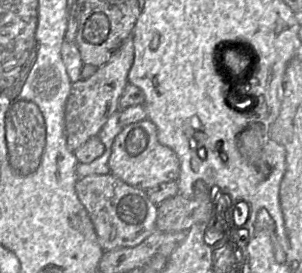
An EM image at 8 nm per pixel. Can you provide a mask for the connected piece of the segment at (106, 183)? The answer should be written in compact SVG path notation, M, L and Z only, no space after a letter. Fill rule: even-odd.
M110 173L81 177L76 182L75 189L93 223L99 245L104 252L135 247L156 229L158 205L149 200L146 191L128 185Z

